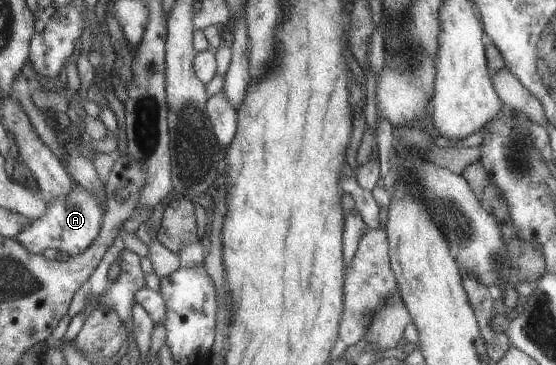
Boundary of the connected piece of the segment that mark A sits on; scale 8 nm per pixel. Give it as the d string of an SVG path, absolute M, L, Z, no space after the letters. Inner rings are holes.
M74 183L65 195L53 197L45 216L31 222L31 225L17 234L16 240L29 251L41 255L45 248L62 250L67 256L80 254L98 234L103 210L99 200L82 185Z

